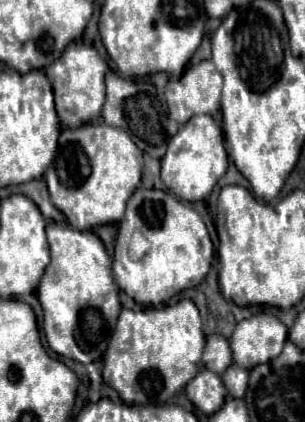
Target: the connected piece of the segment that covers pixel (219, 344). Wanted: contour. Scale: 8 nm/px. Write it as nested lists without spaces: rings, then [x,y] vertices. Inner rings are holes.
[[[209,335],[207,337],[203,363],[207,369],[213,369],[213,373],[219,373],[219,375],[233,363],[229,341],[223,335]]]

